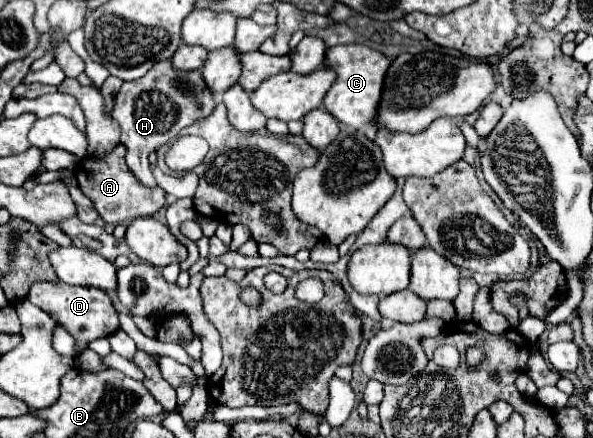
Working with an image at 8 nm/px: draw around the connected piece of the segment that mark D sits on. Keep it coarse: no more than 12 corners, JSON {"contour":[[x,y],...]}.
{"contour":[[32,284],[28,300],[52,314],[78,352],[110,336],[118,314],[100,288]]}

